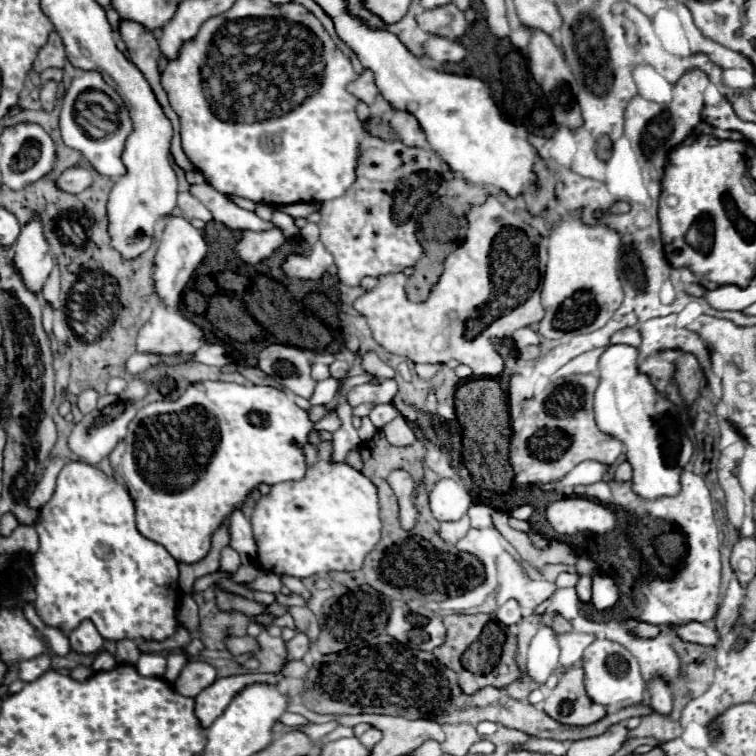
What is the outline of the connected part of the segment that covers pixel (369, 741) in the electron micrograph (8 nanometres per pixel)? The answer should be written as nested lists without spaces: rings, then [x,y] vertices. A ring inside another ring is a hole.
[[[371,727],[371,729],[367,729],[359,739],[361,739],[361,743],[363,743],[365,747],[373,749],[373,745],[381,739],[381,731],[379,731],[379,729],[375,729],[375,727]]]

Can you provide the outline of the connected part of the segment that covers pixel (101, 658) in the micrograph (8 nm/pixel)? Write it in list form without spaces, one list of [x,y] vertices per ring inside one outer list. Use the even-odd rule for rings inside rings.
[[[103,651],[103,653],[97,655],[97,659],[95,659],[95,663],[93,663],[93,669],[95,669],[95,671],[111,671],[115,665],[117,665],[115,657]]]

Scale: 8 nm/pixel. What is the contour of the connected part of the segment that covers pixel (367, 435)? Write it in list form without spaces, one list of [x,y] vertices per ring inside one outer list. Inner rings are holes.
[[[363,417],[361,419],[361,427],[359,427],[359,439],[361,441],[369,441],[375,435],[375,431],[377,431],[377,427],[371,423],[371,419]]]

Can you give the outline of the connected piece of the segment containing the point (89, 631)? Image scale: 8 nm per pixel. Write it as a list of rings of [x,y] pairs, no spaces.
[[[83,621],[77,629],[69,633],[69,643],[73,653],[91,655],[91,653],[99,653],[99,649],[103,647],[103,637],[97,633],[91,621]]]

